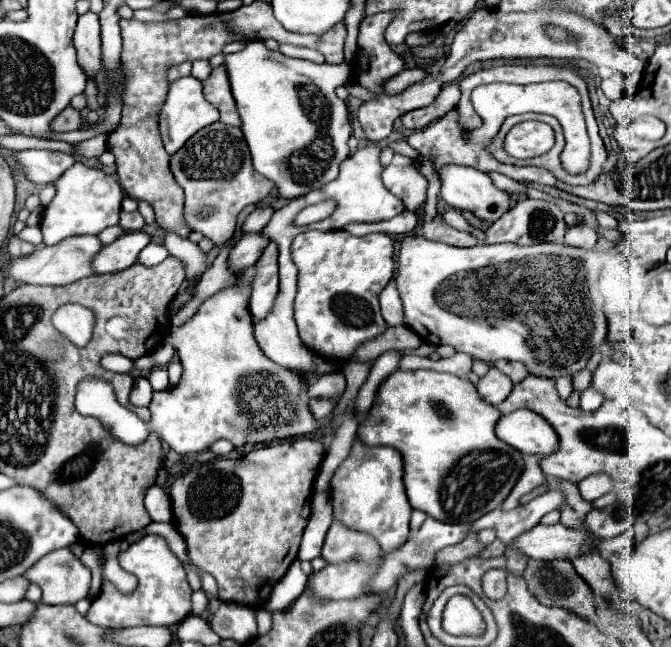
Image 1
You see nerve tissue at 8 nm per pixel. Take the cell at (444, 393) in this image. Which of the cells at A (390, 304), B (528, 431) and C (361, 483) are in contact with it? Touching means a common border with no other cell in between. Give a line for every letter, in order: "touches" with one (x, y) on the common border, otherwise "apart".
A: apart
B: touches (504, 441)
C: touches (402, 465)

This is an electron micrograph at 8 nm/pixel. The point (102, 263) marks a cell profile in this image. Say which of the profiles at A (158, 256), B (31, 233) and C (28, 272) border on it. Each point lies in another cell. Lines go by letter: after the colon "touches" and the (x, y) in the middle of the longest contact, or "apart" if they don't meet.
A: touches (140, 251)
B: apart
C: touches (92, 258)

